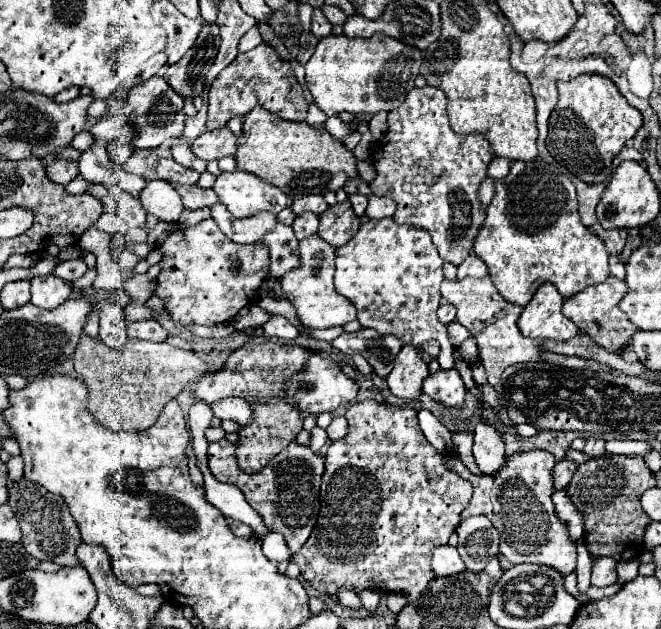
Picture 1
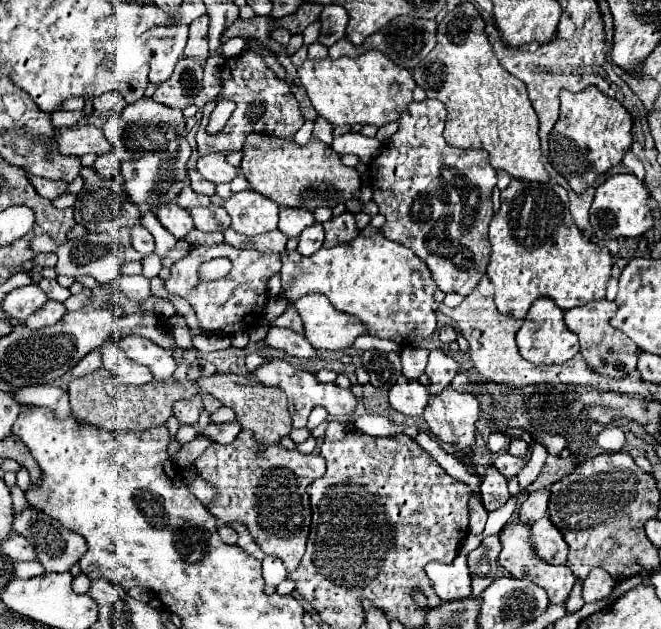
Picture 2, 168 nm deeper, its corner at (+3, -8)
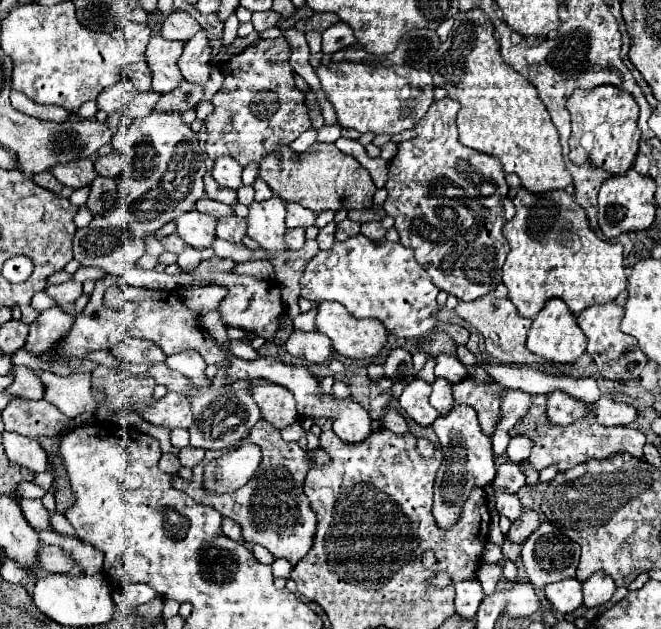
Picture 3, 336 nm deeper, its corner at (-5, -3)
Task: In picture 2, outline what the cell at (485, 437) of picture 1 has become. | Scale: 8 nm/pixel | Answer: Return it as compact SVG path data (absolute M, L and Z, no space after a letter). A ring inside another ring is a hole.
M493 464L485 466L485 476L481 482L481 500L483 506L491 512L501 508L509 500L509 490L507 490L507 480Z

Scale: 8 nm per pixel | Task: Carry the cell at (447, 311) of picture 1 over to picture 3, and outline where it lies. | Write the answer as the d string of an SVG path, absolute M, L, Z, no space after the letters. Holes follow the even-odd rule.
M445 325L445 331L455 339L457 345L465 345L467 339L469 339L469 331L459 327L459 325Z

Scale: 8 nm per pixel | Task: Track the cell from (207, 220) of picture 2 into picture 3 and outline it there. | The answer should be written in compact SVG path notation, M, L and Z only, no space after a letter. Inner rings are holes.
M237 215L223 217L217 221L217 237L231 241L231 243L241 243L241 239L246 235L246 230L246 219Z

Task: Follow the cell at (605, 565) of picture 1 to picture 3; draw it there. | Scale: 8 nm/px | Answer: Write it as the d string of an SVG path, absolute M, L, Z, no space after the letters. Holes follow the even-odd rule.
M599 571L583 583L583 605L585 607L599 607L611 599L615 589L617 589L615 581L607 573Z

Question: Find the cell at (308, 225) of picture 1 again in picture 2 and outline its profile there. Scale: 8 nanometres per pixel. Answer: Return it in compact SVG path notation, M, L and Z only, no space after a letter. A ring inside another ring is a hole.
M313 224L313 226L305 228L305 232L301 232L301 236L299 236L297 252L301 252L303 256L311 256L313 252L317 252L321 248L323 238L325 238L325 232L323 232L321 224Z

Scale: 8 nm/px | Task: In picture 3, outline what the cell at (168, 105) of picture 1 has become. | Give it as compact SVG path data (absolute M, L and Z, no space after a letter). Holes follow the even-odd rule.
M151 113L149 117L135 119L131 125L121 123L119 133L113 137L113 147L125 157L127 165L119 185L117 203L93 221L77 229L73 239L73 257L83 267L101 267L125 279L127 285L147 289L173 289L175 281L163 281L157 271L137 269L137 261L145 255L145 235L155 233L177 215L193 211L193 203L203 195L205 163L197 135L181 121L181 113Z

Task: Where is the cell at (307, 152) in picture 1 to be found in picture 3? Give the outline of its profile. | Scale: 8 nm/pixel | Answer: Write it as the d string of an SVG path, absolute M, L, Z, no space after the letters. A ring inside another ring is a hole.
M313 143L305 155L295 155L287 145L267 155L259 163L259 177L273 189L273 193L285 203L299 203L313 213L339 211L339 209L369 209L377 187L373 185L369 171L359 165L351 155L341 153L333 143Z

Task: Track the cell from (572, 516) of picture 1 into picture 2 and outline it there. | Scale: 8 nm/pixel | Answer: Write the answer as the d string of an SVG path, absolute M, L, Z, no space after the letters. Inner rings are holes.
M549 514L533 524L531 544L537 554L549 564L567 564L567 544L557 526L553 526L553 522L549 520Z

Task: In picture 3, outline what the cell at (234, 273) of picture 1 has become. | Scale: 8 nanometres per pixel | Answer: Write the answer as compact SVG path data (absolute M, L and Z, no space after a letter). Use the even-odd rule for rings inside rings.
M213 257L209 261L203 261L195 271L191 271L191 275L195 275L195 277L209 277L211 275L213 277L213 283L225 285L229 289L229 295L219 305L221 317L223 317L223 321L227 325L239 327L239 329L245 329L245 331L251 331L251 333L257 333L267 343L273 341L275 339L275 333L281 327L281 317L285 313L283 303L281 303L281 289L279 289L279 285L277 283L271 283L271 281L257 279L257 277L235 275L231 271L233 267L235 267L233 261Z

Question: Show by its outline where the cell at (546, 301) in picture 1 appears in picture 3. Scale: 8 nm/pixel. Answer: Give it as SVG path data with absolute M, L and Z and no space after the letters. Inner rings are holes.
M549 299L545 303L545 307L533 319L533 325L531 325L529 335L527 335L527 347L531 353L545 357L547 361L573 363L585 353L587 339L585 339L583 331L579 329L575 315L571 311L567 311L567 305L561 299Z

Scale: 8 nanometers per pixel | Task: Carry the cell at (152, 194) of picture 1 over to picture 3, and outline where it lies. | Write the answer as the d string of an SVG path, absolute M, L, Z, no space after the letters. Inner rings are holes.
M189 211L177 219L177 235L193 249L207 249L213 245L215 225L215 217L203 215L199 211Z

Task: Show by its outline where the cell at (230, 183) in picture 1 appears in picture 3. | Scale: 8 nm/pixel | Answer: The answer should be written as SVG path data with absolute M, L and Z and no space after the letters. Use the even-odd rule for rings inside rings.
M271 197L263 203L253 203L249 207L247 221L247 235L255 239L269 257L289 249L285 243L285 203L279 197Z

